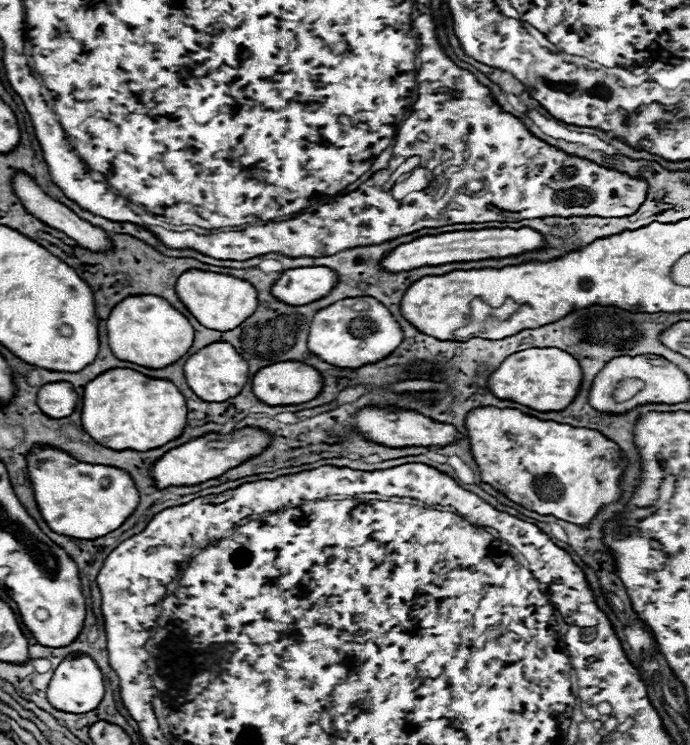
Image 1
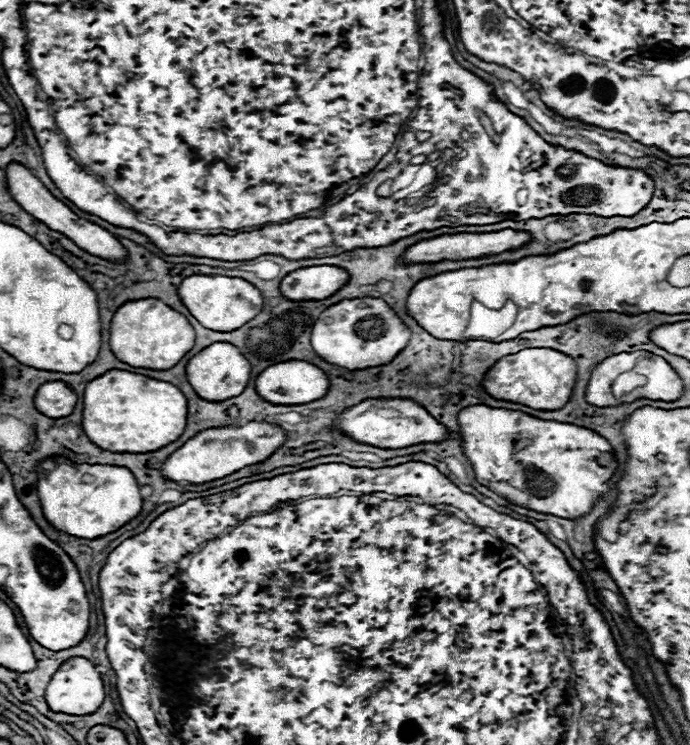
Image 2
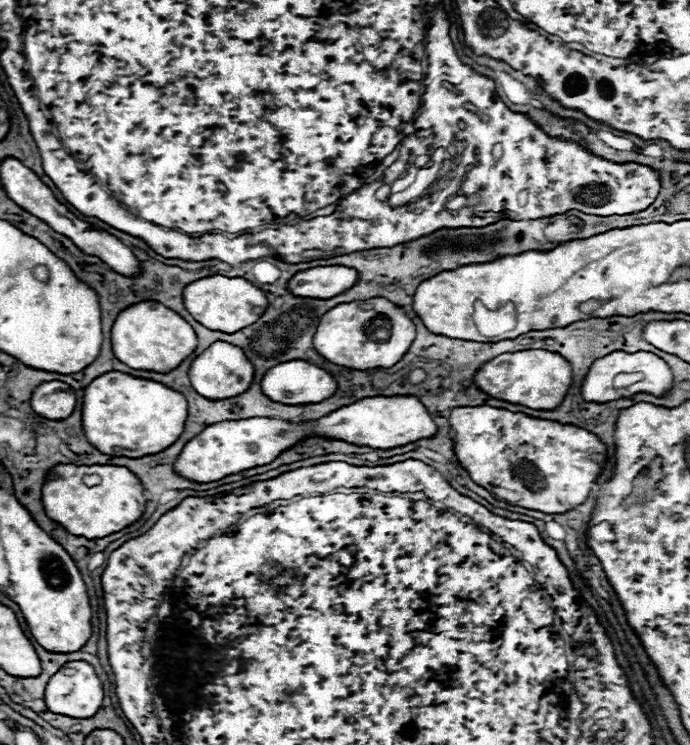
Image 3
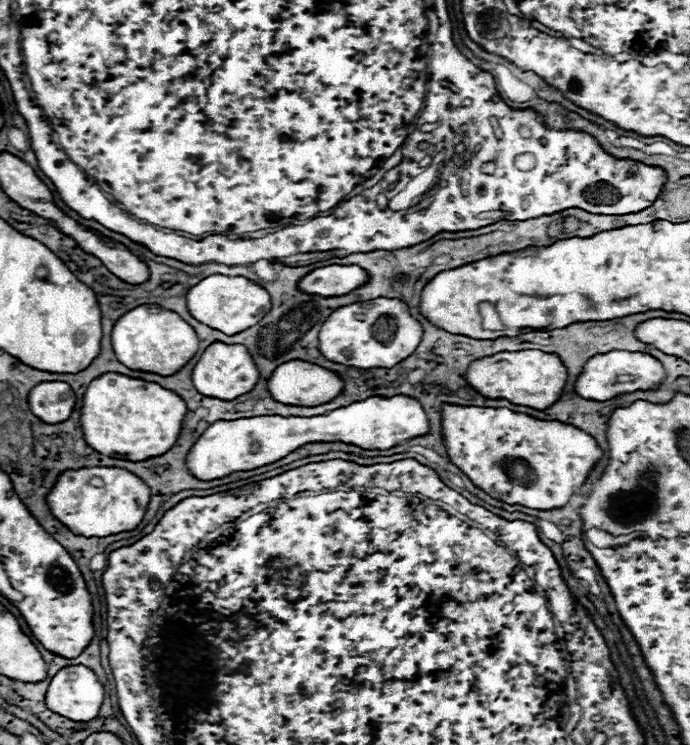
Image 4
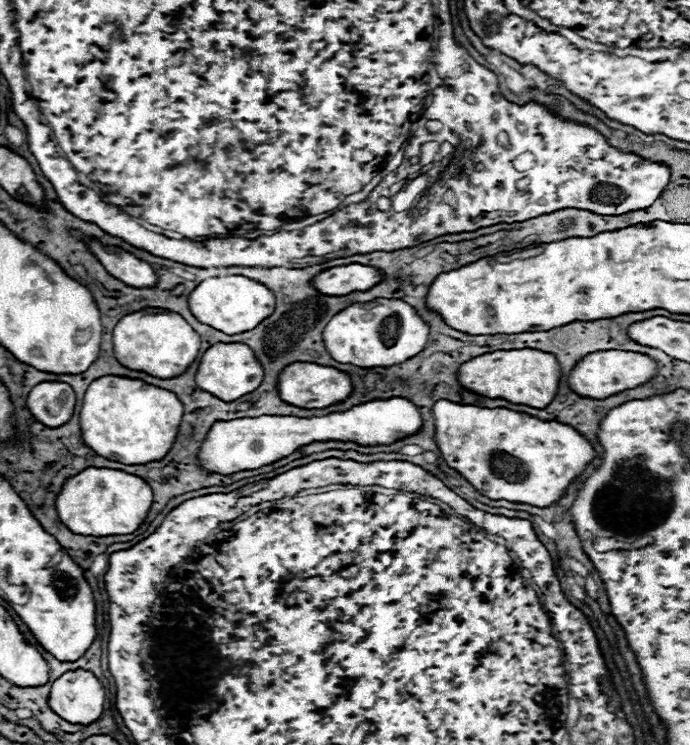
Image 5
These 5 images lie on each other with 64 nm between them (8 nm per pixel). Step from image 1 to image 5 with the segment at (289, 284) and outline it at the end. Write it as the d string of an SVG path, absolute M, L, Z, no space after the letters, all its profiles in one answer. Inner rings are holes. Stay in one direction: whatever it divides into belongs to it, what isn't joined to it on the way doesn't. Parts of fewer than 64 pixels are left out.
M362 264L334 266L328 268L326 272L320 272L314 278L314 288L326 292L328 296L344 296L346 292L366 292L382 278L384 272L380 272L374 266L362 266Z

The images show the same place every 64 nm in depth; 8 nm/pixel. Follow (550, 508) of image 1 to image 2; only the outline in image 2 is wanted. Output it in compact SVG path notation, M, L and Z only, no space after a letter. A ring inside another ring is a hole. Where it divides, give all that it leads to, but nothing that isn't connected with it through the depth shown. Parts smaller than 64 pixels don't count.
M484 404L464 408L456 418L462 450L474 468L476 480L508 502L540 514L560 518L584 516L616 468L598 462L598 456L610 456L612 446L594 430L582 426L540 420L524 412Z

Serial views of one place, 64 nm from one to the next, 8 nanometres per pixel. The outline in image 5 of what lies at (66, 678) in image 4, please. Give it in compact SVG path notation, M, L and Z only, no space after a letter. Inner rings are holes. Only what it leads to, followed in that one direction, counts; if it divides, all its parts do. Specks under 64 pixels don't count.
M72 670L52 682L50 710L70 724L92 724L104 710L104 686L88 670Z

